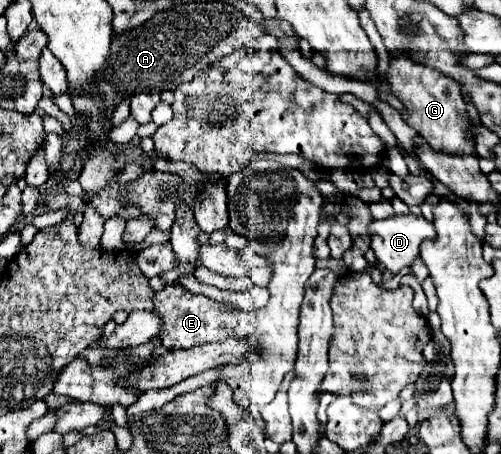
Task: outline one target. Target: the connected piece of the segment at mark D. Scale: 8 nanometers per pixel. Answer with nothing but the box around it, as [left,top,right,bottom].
[370,215,436,273]

